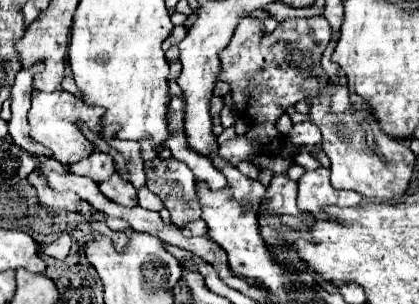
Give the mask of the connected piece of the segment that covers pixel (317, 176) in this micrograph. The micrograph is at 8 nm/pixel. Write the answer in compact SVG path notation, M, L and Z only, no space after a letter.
M320 167L316 171L306 171L298 181L298 209L312 213L316 219L330 219L324 213L324 207L356 207L362 203L362 197L352 191L338 191L330 185L328 169Z

